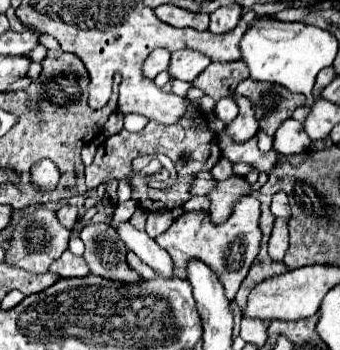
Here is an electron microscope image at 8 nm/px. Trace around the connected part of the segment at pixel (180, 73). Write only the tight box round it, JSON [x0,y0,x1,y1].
[167,49,211,83]

